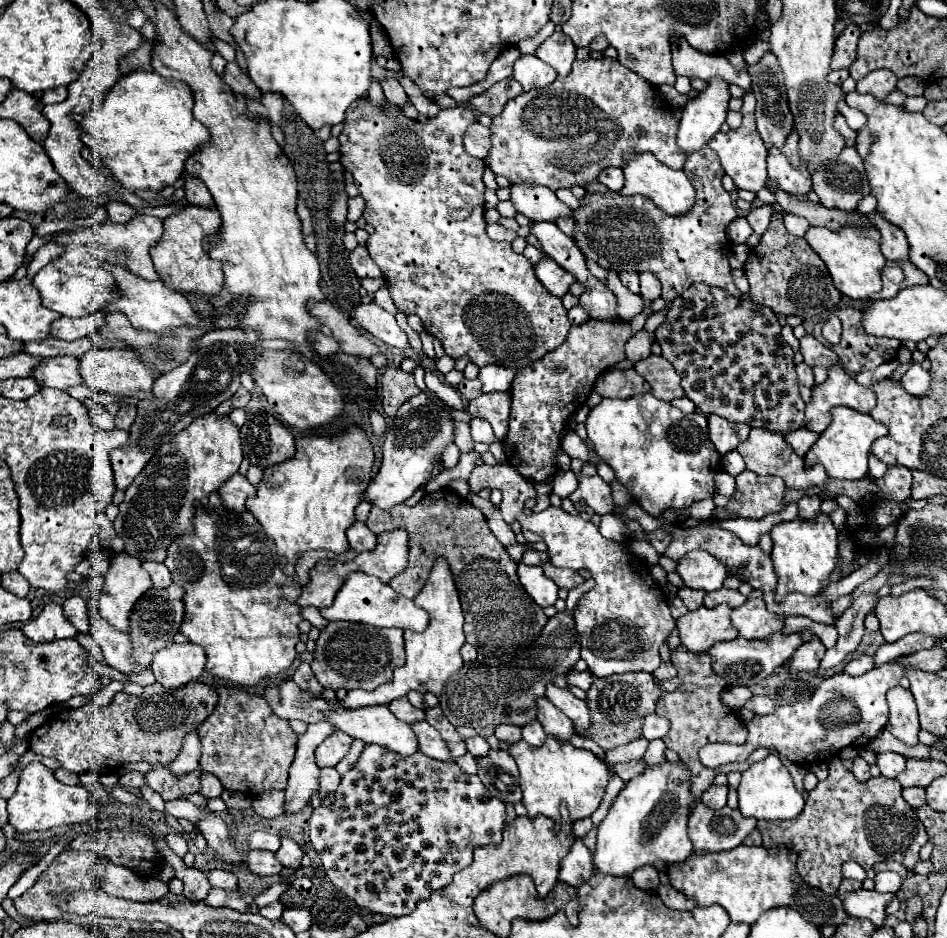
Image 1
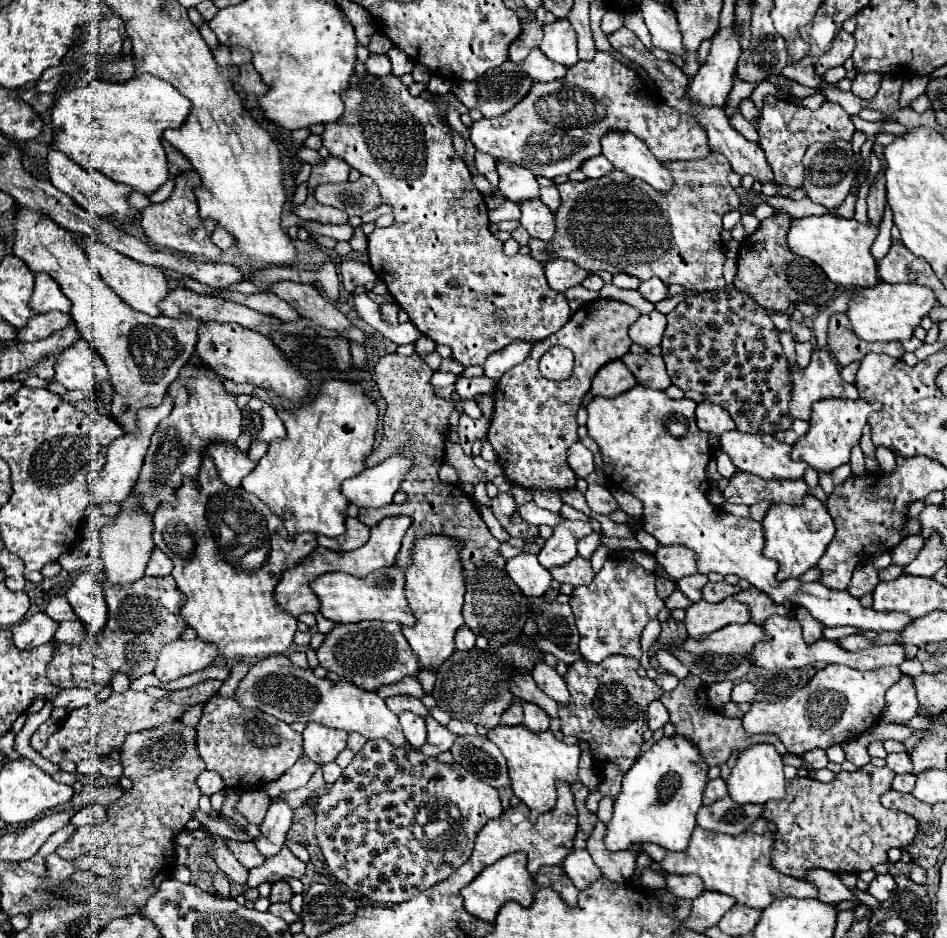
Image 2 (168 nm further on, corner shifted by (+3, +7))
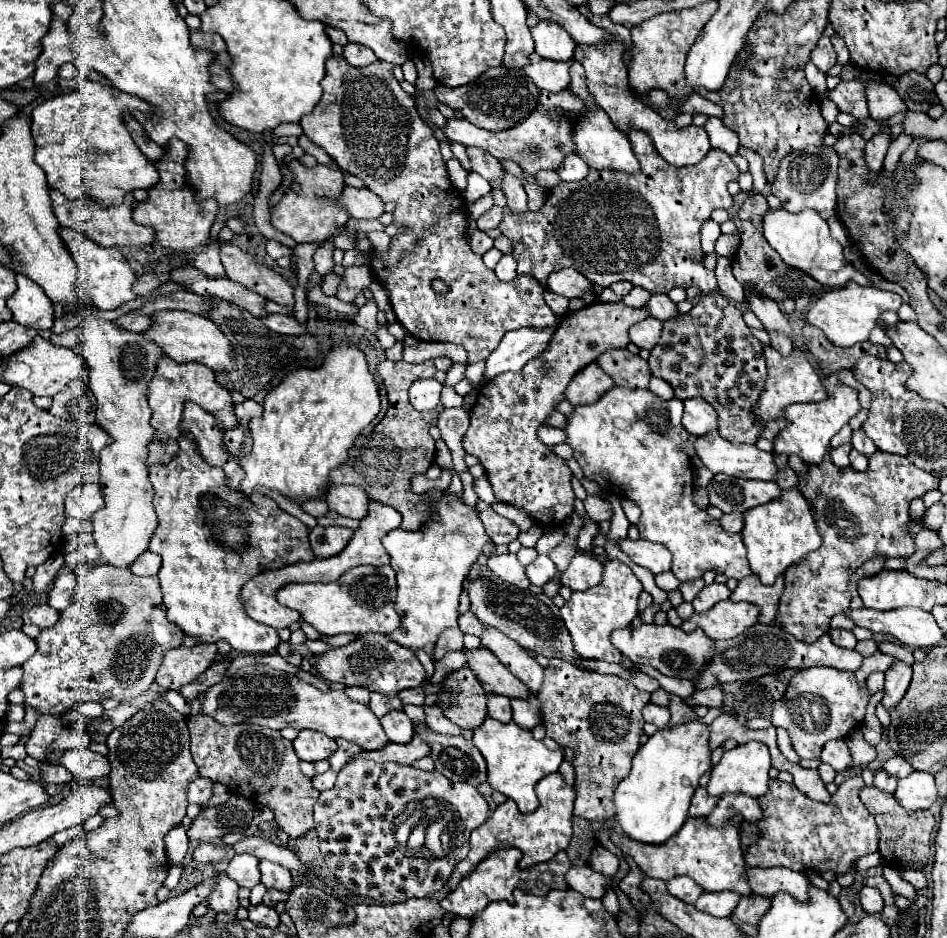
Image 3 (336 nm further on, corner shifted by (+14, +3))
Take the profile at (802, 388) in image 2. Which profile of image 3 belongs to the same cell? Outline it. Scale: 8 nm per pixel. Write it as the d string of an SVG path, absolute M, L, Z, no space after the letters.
M764 345L764 357L766 357L766 365L768 365L768 377L766 377L766 387L760 393L758 405L754 405L754 415L756 417L760 417L762 421L782 419L782 411L784 411L786 405L812 403L812 401L824 401L826 399L826 391L822 387L820 375L810 365L804 351L794 349L790 353L790 357L782 357L774 347Z

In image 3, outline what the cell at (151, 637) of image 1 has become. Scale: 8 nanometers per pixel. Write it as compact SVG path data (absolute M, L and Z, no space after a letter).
M78 565L76 575L78 585L72 605L60 613L54 627L40 631L36 637L38 651L22 665L24 677L20 691L24 693L24 705L42 715L64 713L84 701L102 703L104 699L116 699L124 703L142 695L154 683L164 653L180 647L186 637L182 629L178 629L178 625L170 623L166 617L158 577L138 577L128 569L114 569L112 565L94 565L90 569Z

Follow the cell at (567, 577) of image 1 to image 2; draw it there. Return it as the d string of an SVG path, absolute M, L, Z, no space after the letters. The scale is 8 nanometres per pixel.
M577 555L573 561L569 561L567 565L553 567L549 573L553 575L555 581L559 581L559 583L569 583L569 585L573 585L573 587L591 583L591 579L593 579L593 575L595 575L593 569L591 569L591 563L585 561L585 559L579 557L579 555Z

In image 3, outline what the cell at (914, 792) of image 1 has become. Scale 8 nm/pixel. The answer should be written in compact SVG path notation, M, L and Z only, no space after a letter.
M878 769L874 773L874 787L878 787L880 791L886 791L886 793L894 793L896 791L896 777L888 775L884 769Z

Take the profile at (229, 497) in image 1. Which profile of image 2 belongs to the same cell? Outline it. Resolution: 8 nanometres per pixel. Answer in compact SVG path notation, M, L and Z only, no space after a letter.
M213 443L213 445L209 445L209 455L215 461L219 479L225 481L231 489L239 487L243 477L247 477L255 467L255 463L251 463L247 455L239 453L235 445Z

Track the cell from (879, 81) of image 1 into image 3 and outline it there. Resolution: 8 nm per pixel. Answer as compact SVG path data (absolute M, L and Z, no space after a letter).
M840 81L832 91L828 91L828 97L838 105L840 111L846 111L856 119L868 117L866 93L860 81Z

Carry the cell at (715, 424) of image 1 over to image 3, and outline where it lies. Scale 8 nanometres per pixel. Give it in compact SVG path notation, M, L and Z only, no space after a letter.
M686 399L684 401L684 417L682 425L696 437L714 431L716 425L716 411L704 399Z

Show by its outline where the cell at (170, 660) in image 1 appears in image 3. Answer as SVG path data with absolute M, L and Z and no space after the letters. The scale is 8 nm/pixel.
M200 643L194 647L178 647L170 649L164 655L164 661L158 669L156 683L164 689L180 689L182 685L194 681L198 675L202 675L216 657L216 645L214 643Z

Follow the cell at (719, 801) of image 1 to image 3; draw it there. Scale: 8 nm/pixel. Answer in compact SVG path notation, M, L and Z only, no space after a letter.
M698 787L692 797L692 803L690 803L690 815L692 817L706 817L712 813L716 803L718 803L718 797L712 797L712 795L708 795L708 791L704 787Z

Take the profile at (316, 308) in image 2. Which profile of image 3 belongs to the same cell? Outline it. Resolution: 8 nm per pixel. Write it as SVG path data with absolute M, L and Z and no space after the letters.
M234 243L220 245L220 259L226 269L226 275L232 281L280 305L288 305L288 307L294 305L294 291L290 283L270 267L258 263L252 255L244 253Z

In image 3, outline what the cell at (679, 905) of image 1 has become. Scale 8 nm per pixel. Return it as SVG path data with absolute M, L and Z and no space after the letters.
M674 877L674 879L670 879L668 881L668 891L674 897L678 897L678 899L690 903L690 905L694 905L696 899L704 893L704 889L698 887L690 877Z

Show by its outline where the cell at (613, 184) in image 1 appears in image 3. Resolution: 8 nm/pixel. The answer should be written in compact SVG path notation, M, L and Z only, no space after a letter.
M570 153L570 157L566 157L562 165L558 165L556 173L560 175L562 181L582 181L588 175L588 169L590 167L576 153Z

